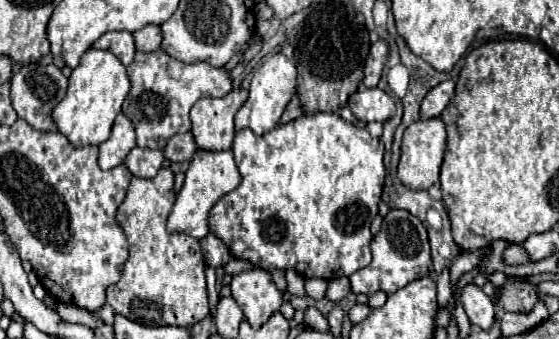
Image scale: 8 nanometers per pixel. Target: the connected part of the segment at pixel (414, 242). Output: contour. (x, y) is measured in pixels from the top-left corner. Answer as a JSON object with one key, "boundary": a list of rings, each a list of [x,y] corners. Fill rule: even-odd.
{"boundary":[[[391,210],[381,226],[381,232],[377,238],[371,242],[371,252],[373,260],[367,268],[357,270],[351,280],[351,290],[355,294],[373,294],[377,290],[383,290],[387,294],[393,294],[407,286],[409,282],[423,278],[429,274],[431,266],[431,254],[429,254],[429,240],[427,240],[427,228],[423,222],[409,214],[407,210]]]}

